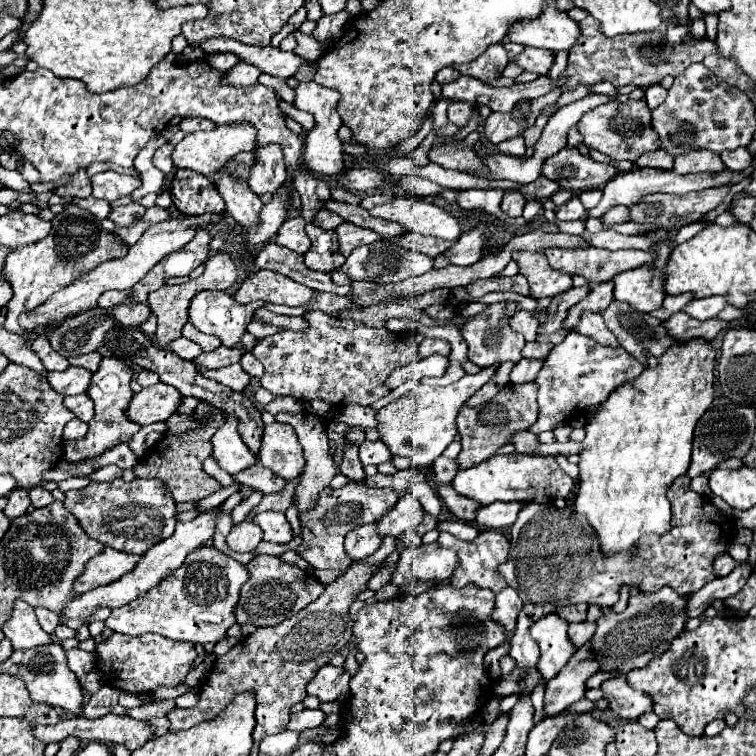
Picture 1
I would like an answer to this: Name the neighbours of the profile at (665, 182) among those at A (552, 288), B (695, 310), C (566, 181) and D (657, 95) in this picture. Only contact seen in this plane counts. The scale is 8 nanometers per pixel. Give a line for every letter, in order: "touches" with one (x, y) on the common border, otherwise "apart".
A: apart
B: apart
C: touches (610, 179)
D: apart

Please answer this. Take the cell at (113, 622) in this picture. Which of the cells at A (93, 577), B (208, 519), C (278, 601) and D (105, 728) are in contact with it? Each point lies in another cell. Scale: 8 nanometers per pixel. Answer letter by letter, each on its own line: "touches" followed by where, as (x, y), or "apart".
A: apart
B: touches (162, 579)
C: touches (239, 595)
D: apart

